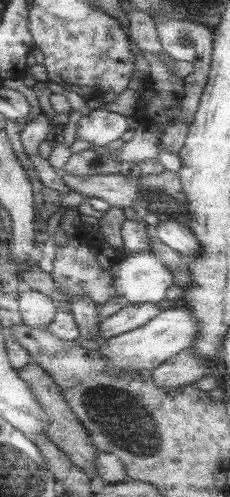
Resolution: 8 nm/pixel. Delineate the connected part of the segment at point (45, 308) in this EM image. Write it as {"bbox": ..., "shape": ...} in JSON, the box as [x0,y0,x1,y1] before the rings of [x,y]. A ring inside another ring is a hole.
{"bbox":[18,289,58,329],"shape":[[[22,289],[18,295],[18,313],[20,313],[22,325],[26,327],[46,329],[52,323],[56,311],[58,309],[54,307],[54,301],[38,291]]]}

